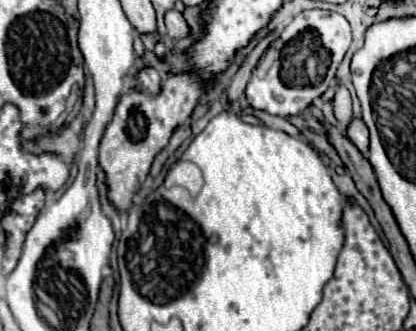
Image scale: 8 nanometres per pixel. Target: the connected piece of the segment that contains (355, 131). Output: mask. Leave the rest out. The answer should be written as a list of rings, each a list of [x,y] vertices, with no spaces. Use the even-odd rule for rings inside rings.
[[[354,119],[346,131],[346,137],[362,151],[366,153],[368,151],[368,127],[362,119]]]

